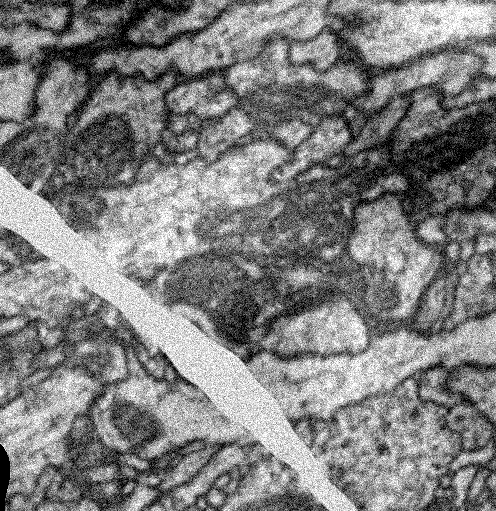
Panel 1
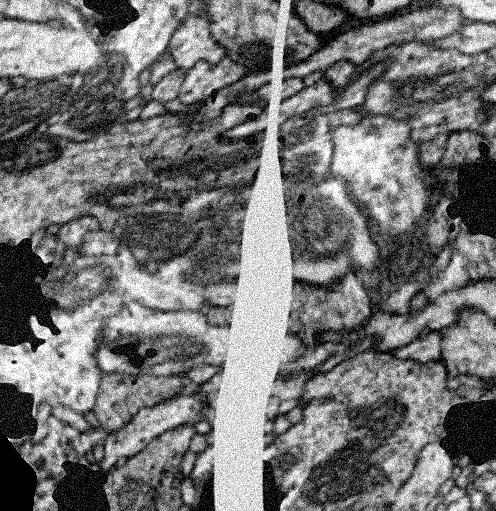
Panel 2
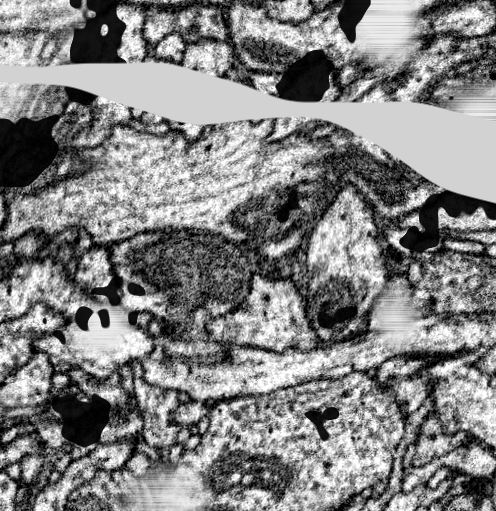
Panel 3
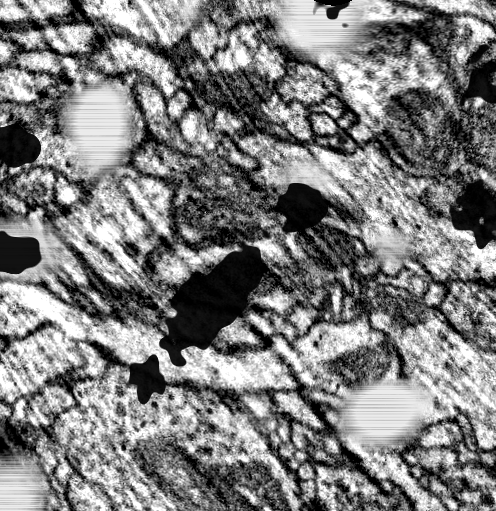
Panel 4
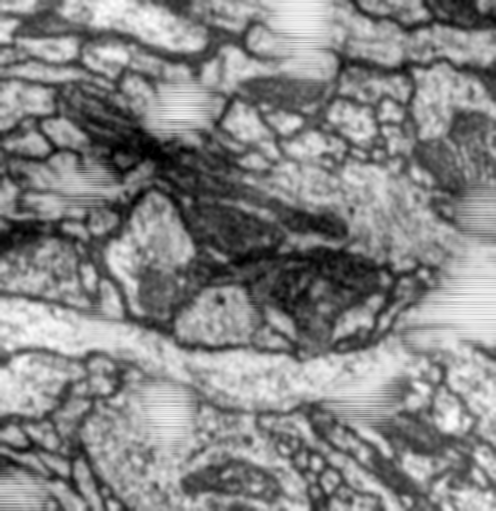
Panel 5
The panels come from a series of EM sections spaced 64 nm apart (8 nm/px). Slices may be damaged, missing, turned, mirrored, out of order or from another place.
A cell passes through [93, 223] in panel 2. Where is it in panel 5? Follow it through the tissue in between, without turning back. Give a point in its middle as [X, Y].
[406, 290]

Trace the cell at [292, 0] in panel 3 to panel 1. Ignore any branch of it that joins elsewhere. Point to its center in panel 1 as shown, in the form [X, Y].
[323, 52]

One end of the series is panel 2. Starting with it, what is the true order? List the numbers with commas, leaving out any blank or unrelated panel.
2, 4, 1, 5, 3

